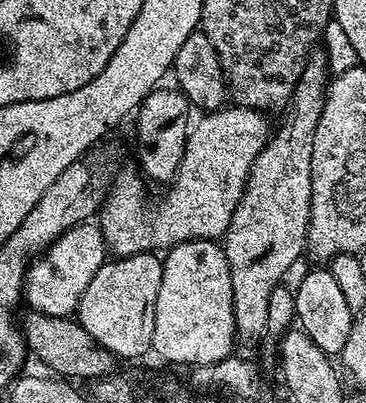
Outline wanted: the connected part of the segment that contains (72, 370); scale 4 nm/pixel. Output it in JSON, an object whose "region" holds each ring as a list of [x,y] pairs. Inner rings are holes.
{"region":[[[25,311],[22,316],[22,331],[27,351],[32,352],[45,364],[49,373],[61,378],[71,378],[73,381],[88,379],[94,382],[103,378],[113,371],[118,364],[117,357],[110,350],[106,350],[97,340],[90,338],[90,334],[79,319],[72,316],[51,316],[41,312]]]}

